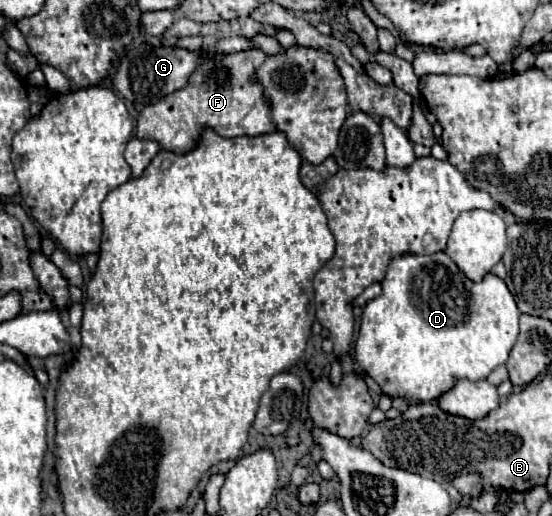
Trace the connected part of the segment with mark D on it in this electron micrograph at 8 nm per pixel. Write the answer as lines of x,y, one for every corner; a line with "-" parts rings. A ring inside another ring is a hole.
403,253
399,257
395,257
389,267
387,267
387,273
381,281
381,295
367,301
365,309
363,309
363,315
361,315
361,329
359,329
359,335
357,335
357,341
355,341
355,359
357,363
363,367
363,371
389,395
389,397
405,397
405,399
411,399
411,401
433,401
437,399
441,393
445,393
447,389
451,389
459,379
471,379
471,381
477,381
477,379
485,379
497,365
503,365
509,357
509,351
511,347
515,345
517,341
517,333
519,333
519,309
515,305
515,299
513,295
509,293
507,285
503,279
499,279
497,275
493,273
487,273
479,283
467,279
459,269
457,265
445,255
445,253
433,253
433,255
415,255
415,253

